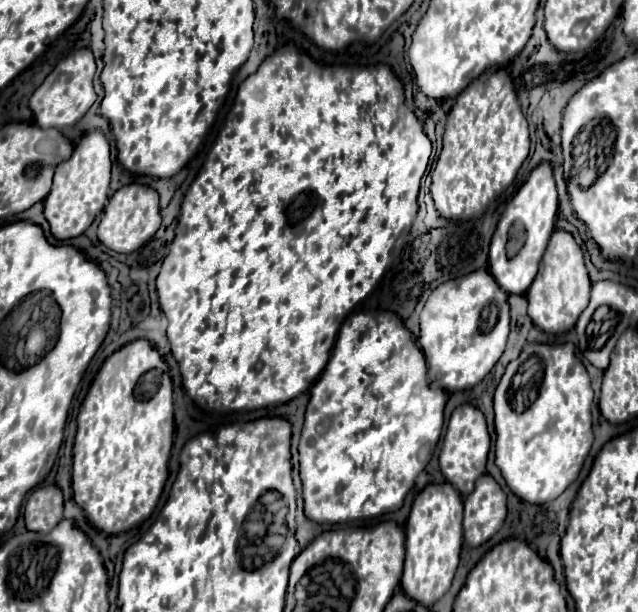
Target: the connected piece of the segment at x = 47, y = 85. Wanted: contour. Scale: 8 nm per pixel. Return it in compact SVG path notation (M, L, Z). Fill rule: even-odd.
M88 48L76 50L64 60L60 60L30 98L30 108L34 112L36 124L40 128L64 128L64 126L76 124L96 102L96 92L92 86L94 72L96 72L96 64Z

